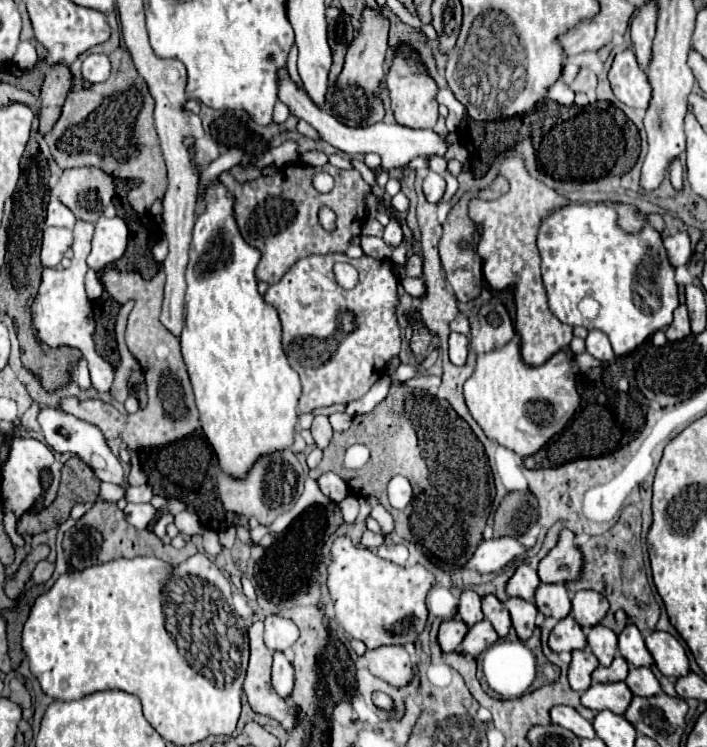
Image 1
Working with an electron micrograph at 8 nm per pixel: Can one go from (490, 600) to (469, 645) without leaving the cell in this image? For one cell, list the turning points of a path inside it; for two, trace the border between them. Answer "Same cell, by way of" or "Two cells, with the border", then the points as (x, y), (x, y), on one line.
Two cells, with the border (485, 619), (491, 622), (491, 624), (495, 627), (497, 634), (500, 637)

